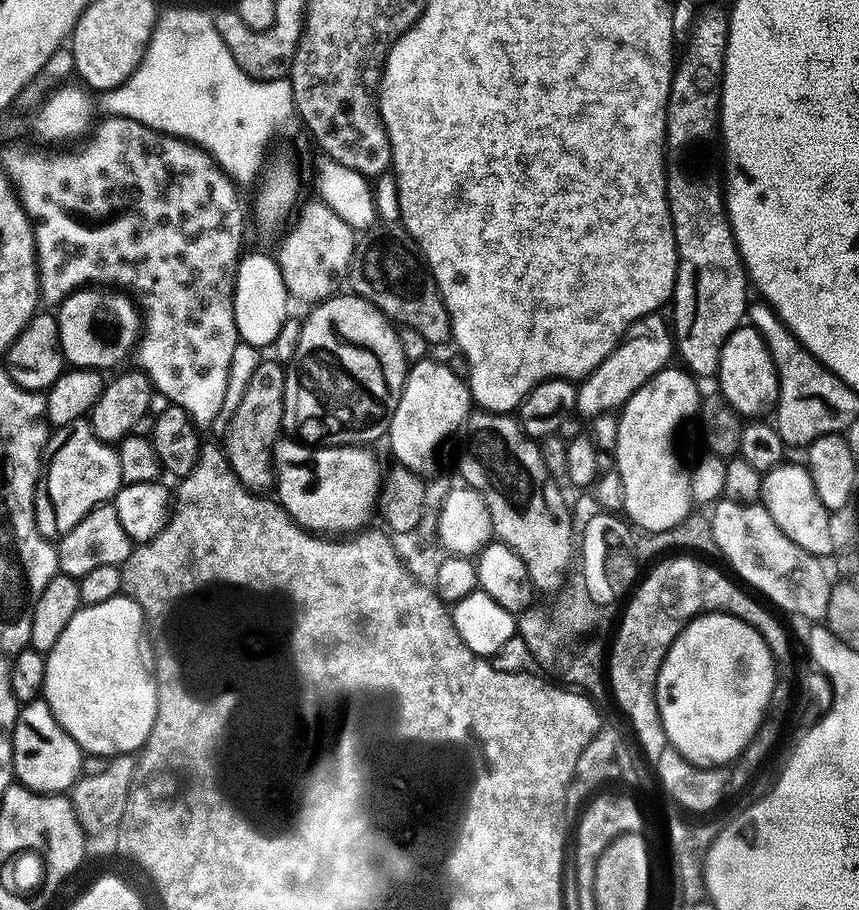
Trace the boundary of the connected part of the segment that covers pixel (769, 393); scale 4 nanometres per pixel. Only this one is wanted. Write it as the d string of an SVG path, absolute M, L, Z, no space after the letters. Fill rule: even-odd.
M741 326L725 338L724 345L722 346L722 354L720 355L719 380L718 391L720 395L726 398L726 402L730 402L730 406L734 406L734 410L740 412L741 417L760 418L773 411L780 387L778 386L776 367L772 361L772 355L770 354L770 350L766 350L766 342L757 328Z

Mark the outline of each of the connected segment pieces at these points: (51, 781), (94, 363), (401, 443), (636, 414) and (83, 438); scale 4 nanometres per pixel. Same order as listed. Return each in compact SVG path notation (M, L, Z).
M42 698L32 700L17 711L16 725L12 731L12 770L15 779L32 792L64 794L80 779L82 750L66 734L54 718L50 706Z
M85 286L71 292L65 300L60 301L56 321L60 327L60 345L64 351L64 359L71 367L109 370L108 368L114 367L115 364L122 363L131 352L133 355L142 336L142 312L137 301L131 300L131 298L133 299L131 295L120 290L105 290L100 286Z
M425 358L413 363L408 369L408 376L404 379L404 389L398 402L398 410L394 410L392 424L388 428L386 437L387 443L392 443L392 452L396 455L395 460L401 467L409 468L412 472L428 474L433 471L432 467L436 464L436 451L440 448L440 443L448 435L459 433L464 419L469 412L473 411L474 401L472 393L463 375L460 376L448 364L443 364L440 360Z
M683 367L663 368L650 378L650 382L646 382L646 386L639 388L618 412L614 470L622 478L622 512L637 529L645 528L648 534L670 531L694 508L690 472L686 466L684 469L676 453L676 431L683 420L697 415L702 391L695 383L699 384Z
M91 419L76 421L69 432L72 433L61 442L52 461L50 456L46 464L48 500L52 503L52 516L60 534L74 530L74 526L78 526L78 522L99 504L115 501L116 491L122 487L122 466L118 464L116 448L94 434Z

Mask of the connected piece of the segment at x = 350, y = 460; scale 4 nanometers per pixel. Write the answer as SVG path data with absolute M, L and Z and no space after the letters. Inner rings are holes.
M291 439L277 440L272 450L274 492L280 505L313 534L352 534L363 529L380 498L382 467L372 450L364 446L313 446Z

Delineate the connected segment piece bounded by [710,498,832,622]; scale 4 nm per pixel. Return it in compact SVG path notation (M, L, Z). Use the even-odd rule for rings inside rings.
M720 498L711 511L714 541L719 548L719 555L728 559L727 567L749 589L755 590L765 601L775 605L781 613L793 612L804 620L812 620L808 622L820 622L827 617L832 584L820 565L823 564L821 557L811 556L802 550L802 546L790 542L790 538L778 530L778 522L770 518L770 514L759 502L739 504Z

